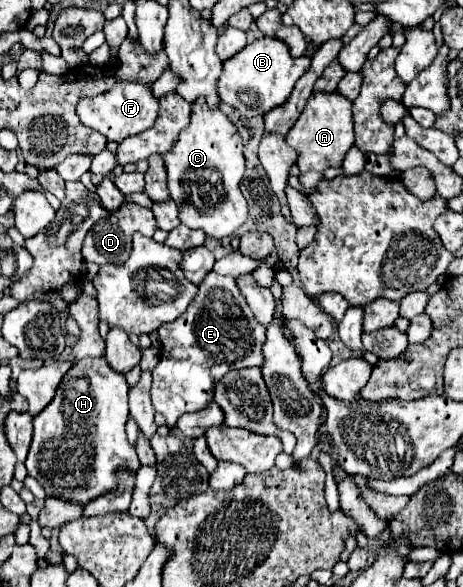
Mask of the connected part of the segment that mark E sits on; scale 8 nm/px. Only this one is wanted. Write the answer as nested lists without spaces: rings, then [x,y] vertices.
[[[209,272],[187,312],[175,322],[159,326],[157,334],[161,340],[161,360],[151,372],[151,400],[155,410],[165,416],[169,428],[175,428],[179,416],[207,408],[215,396],[215,382],[229,370],[263,364],[265,326],[251,314],[233,276]]]

